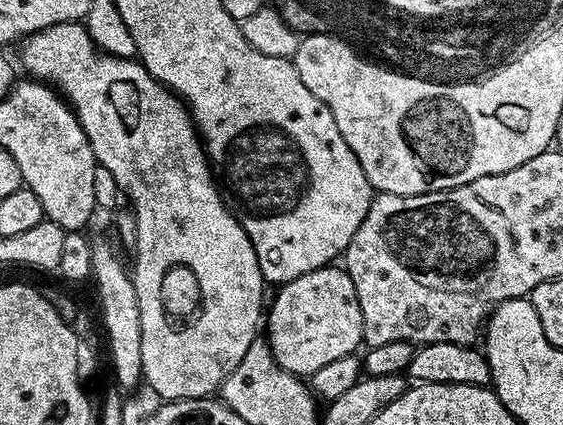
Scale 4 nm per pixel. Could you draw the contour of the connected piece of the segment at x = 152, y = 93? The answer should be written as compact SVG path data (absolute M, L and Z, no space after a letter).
M77 21L60 23L31 33L21 42L21 45L22 65L30 72L27 74L31 78L53 87L61 94L66 104L77 115L80 127L94 152L95 162L112 171L121 196L125 200L126 197L130 200L128 205L133 210L136 219L136 241L132 248L132 254L134 254L132 278L135 285L136 299L139 301L141 354L143 356L142 376L145 384L155 388L166 401L185 401L188 397L211 396L221 386L222 380L234 370L236 363L240 363L240 359L244 359L244 351L248 351L250 344L259 336L260 322L264 317L264 301L262 305L264 282L260 271L260 263L256 259L256 251L252 247L244 227L239 223L232 209L229 209L222 202L223 194L220 189L220 194L218 194L218 189L214 186L215 174L212 172L212 166L207 158L198 131L194 128L194 119L190 115L190 110L186 107L186 102L178 94L171 93L165 85L158 84L154 80L154 76L143 67L141 61L113 57L112 54L103 53L96 49L85 24Z

